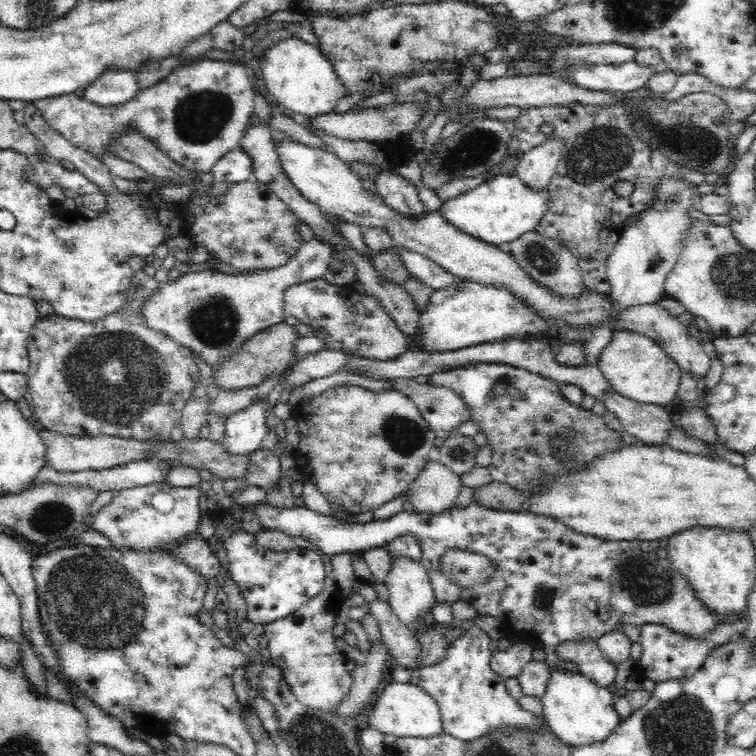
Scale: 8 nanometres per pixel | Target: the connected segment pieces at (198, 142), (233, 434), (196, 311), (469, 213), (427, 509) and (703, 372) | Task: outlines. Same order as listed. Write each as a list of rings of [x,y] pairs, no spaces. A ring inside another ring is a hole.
[[[210,55],[206,58],[183,64],[166,75],[154,86],[140,89],[133,99],[118,106],[98,106],[74,93],[46,97],[32,102],[42,113],[44,120],[62,137],[81,149],[90,151],[94,157],[108,154],[105,144],[112,135],[122,132],[128,125],[154,143],[170,160],[188,171],[209,172],[212,165],[230,150],[239,146],[254,113],[255,89],[250,82],[248,66],[230,56]]]
[[[267,401],[230,415],[224,424],[224,436],[220,442],[222,450],[228,456],[248,457],[261,448],[261,442],[268,434],[266,415]]]
[[[316,235],[303,241],[290,262],[280,268],[236,275],[194,269],[152,291],[138,306],[137,316],[146,329],[162,332],[173,342],[190,348],[212,372],[218,371],[240,353],[250,338],[284,321],[284,289],[324,279],[334,254],[337,246]]]
[[[502,174],[455,198],[442,201],[439,213],[454,230],[502,247],[532,232],[547,209],[547,202],[547,191],[531,192],[516,175]]]
[[[430,462],[425,470],[419,475],[419,478],[410,484],[408,498],[412,508],[418,513],[436,515],[449,510],[455,506],[456,497],[461,493],[463,488],[462,480],[447,470],[446,467],[436,462]]]
[[[658,304],[644,306],[634,306],[622,312],[618,316],[619,330],[632,330],[641,332],[645,336],[652,338],[662,349],[674,360],[683,374],[688,374],[694,381],[706,379],[711,370],[710,356],[704,352],[704,348],[699,340],[696,340],[687,329],[687,325],[682,325],[677,317],[670,316],[665,308]]]

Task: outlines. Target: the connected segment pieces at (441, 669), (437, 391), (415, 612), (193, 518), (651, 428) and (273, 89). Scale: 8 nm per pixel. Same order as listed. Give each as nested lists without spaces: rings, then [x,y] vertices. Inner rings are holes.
[[[473,625],[448,644],[444,658],[412,671],[408,682],[424,689],[436,700],[442,713],[444,733],[457,740],[472,741],[508,728],[514,733],[544,732],[545,716],[536,716],[519,706],[518,701],[507,693],[503,679],[491,669],[490,641],[487,633]]]
[[[414,378],[383,380],[397,392],[408,396],[422,416],[441,435],[456,430],[462,422],[473,418],[473,411],[456,391],[426,382],[418,384]]]
[[[407,558],[392,560],[392,568],[383,583],[389,590],[392,613],[407,627],[415,627],[436,605],[433,586],[419,562]]]
[[[150,483],[144,486],[119,490],[112,500],[104,505],[93,517],[91,527],[106,537],[116,550],[134,552],[158,552],[174,550],[194,534],[200,532],[204,512],[198,504],[200,489],[197,486],[172,488],[164,483]],[[158,492],[168,492],[174,499],[168,513],[160,513],[152,506],[152,496]]]
[[[607,393],[604,399],[600,401],[605,404],[605,410],[610,411],[616,415],[616,418],[621,421],[622,430],[629,432],[639,440],[647,445],[666,445],[672,430],[675,426],[670,419],[670,414],[664,410],[662,406],[656,406],[654,404],[642,404],[640,402],[635,402],[626,396],[621,396],[620,394]]]
[[[298,37],[284,38],[263,50],[257,58],[264,86],[291,114],[300,113],[308,118],[333,112],[342,98],[342,86],[337,81],[332,65],[314,46]]]

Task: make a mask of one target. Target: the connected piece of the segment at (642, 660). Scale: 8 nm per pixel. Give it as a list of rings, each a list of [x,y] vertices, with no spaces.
[[[657,624],[642,625],[639,642],[642,646],[642,655],[636,661],[638,672],[642,678],[648,678],[656,684],[690,678],[702,668],[706,656],[712,650],[712,645],[705,639],[690,638]]]

